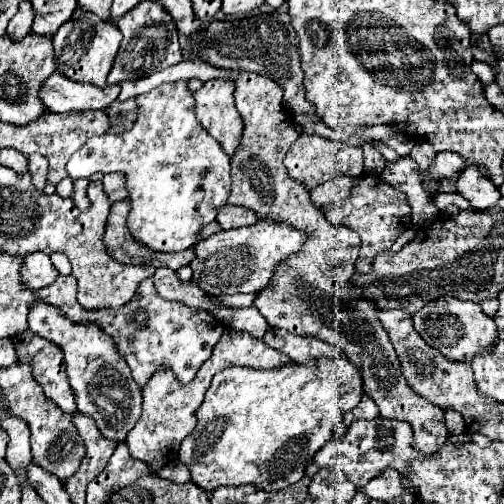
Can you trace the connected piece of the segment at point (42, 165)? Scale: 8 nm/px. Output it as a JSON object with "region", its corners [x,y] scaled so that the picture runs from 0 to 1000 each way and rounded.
{"region":[[[63,306],[63,310],[56,310],[56,337],[63,345],[63,361],[67,361],[71,377],[87,377],[95,317],[83,306]]]}

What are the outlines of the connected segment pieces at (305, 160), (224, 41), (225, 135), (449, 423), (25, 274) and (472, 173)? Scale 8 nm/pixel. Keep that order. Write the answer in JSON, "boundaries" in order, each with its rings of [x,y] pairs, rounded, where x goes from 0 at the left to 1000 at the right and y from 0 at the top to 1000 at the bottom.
{"boundaries":[[[[599,266],[571,298],[563,313],[567,341],[579,349],[579,357],[607,369],[607,377],[623,377],[635,365],[647,365],[647,357],[659,357],[671,345],[687,349],[718,349],[718,294],[714,290],[690,290],[683,282],[663,282],[655,274],[639,270],[607,270]]],[[[544,20],[540,28],[512,28],[484,40],[464,44],[421,44],[405,63],[373,79],[381,91],[381,111],[452,139],[484,139],[508,143],[516,151],[540,155],[563,179],[567,210],[583,226],[615,226],[623,210],[603,190],[599,167],[599,135],[595,135],[595,107],[591,107],[591,71],[575,48],[571,20]]],[[[413,159],[385,183],[397,250],[425,270],[452,310],[464,310],[480,274],[480,230],[464,206],[464,163]]],[[[885,813],[885,849],[893,861],[917,861],[921,857],[921,829],[905,813]]],[[[71,500],[71,504],[60,504],[56,512],[48,512],[40,556],[56,575],[79,575],[79,571],[103,563],[115,544],[119,540],[107,532],[95,504]]],[[[929,329],[905,361],[905,381],[913,389],[921,389],[933,409],[948,421],[980,413],[988,405],[988,397],[996,393],[988,373],[952,345],[952,337],[944,329]]]]}

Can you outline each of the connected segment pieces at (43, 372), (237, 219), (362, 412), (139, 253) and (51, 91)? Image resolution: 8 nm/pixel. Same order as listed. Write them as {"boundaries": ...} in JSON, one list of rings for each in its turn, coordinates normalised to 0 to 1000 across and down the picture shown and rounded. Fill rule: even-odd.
{"boundaries":[[[[58,653],[22,671],[40,718],[63,726],[67,754],[87,770],[87,782],[111,798],[123,817],[147,821],[151,794],[131,754],[131,726],[123,722],[123,690],[87,675]],[[48,665],[50,671],[38,669]],[[36,669],[36,671],[34,671]]],[[[444,409],[437,413],[433,421],[433,433],[437,448],[444,456],[460,456],[460,452],[480,452],[480,448],[500,448],[508,444],[508,425],[492,413],[480,413],[480,409]]],[[[718,786],[718,794],[710,798],[706,810],[698,810],[687,825],[683,825],[683,841],[694,841],[706,829],[746,829],[750,825],[750,806],[742,802],[742,794],[734,794],[734,786]]],[[[254,397],[230,401],[218,413],[218,429],[214,429],[214,444],[210,444],[206,488],[210,488],[210,500],[230,520],[238,520],[238,524],[294,524],[306,532],[325,528],[325,532],[353,536],[385,516],[381,492],[365,496],[365,500],[349,500],[349,504],[325,504],[325,500],[306,500],[302,492],[286,492],[282,484],[274,484],[250,452],[254,421],[258,421]]],[[[107,143],[83,163],[79,202],[99,222],[167,222],[167,218],[206,218],[214,214],[238,183],[238,171],[179,171],[167,163],[135,159]]]]}

